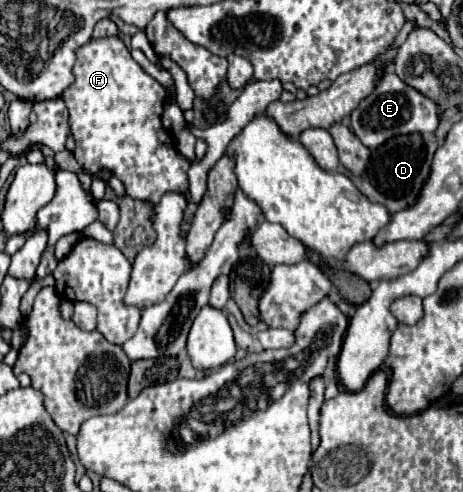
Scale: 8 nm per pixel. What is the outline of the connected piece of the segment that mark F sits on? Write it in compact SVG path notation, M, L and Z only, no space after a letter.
M104 37L92 39L88 45L76 51L74 65L76 81L62 93L62 99L70 113L70 129L76 141L74 159L88 171L98 173L108 169L116 175L124 187L126 195L132 199L148 201L150 205L158 205L164 193L188 193L188 169L190 161L180 155L174 147L174 135L164 129L162 113L164 113L164 87L150 77L132 57L120 37Z

